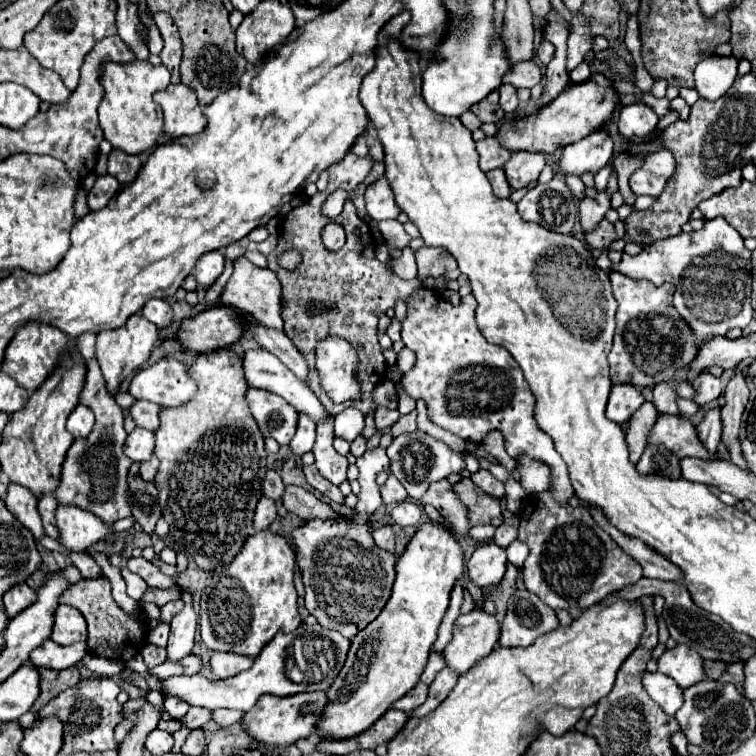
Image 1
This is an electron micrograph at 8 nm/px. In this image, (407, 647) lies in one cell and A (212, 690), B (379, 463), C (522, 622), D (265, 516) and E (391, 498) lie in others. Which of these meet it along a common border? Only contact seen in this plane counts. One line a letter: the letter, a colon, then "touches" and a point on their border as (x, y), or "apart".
A: touches (342, 667)
B: touches (385, 602)
C: apart
D: apart
E: apart

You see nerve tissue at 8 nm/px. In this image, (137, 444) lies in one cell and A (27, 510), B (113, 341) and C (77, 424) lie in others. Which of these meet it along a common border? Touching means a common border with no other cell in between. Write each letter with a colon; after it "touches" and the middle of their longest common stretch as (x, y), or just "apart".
A: apart
B: apart
C: apart

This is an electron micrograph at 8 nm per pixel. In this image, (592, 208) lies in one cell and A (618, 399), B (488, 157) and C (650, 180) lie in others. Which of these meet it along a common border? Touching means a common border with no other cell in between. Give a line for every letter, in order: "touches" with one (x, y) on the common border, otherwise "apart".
A: apart
B: apart
C: apart

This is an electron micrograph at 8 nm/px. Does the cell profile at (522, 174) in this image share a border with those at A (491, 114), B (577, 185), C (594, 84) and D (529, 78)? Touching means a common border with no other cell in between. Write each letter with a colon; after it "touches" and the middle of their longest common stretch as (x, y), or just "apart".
A: apart
B: apart
C: touches (529, 151)
D: apart

